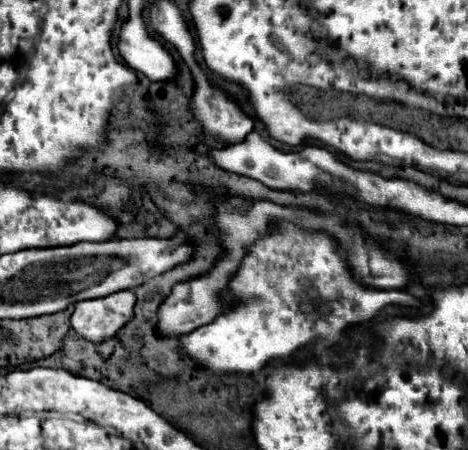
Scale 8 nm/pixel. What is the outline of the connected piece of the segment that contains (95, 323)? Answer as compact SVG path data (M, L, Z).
M121 290L105 298L83 300L75 304L71 316L71 328L85 340L99 344L109 336L115 336L123 328L135 308L135 294L131 290Z

